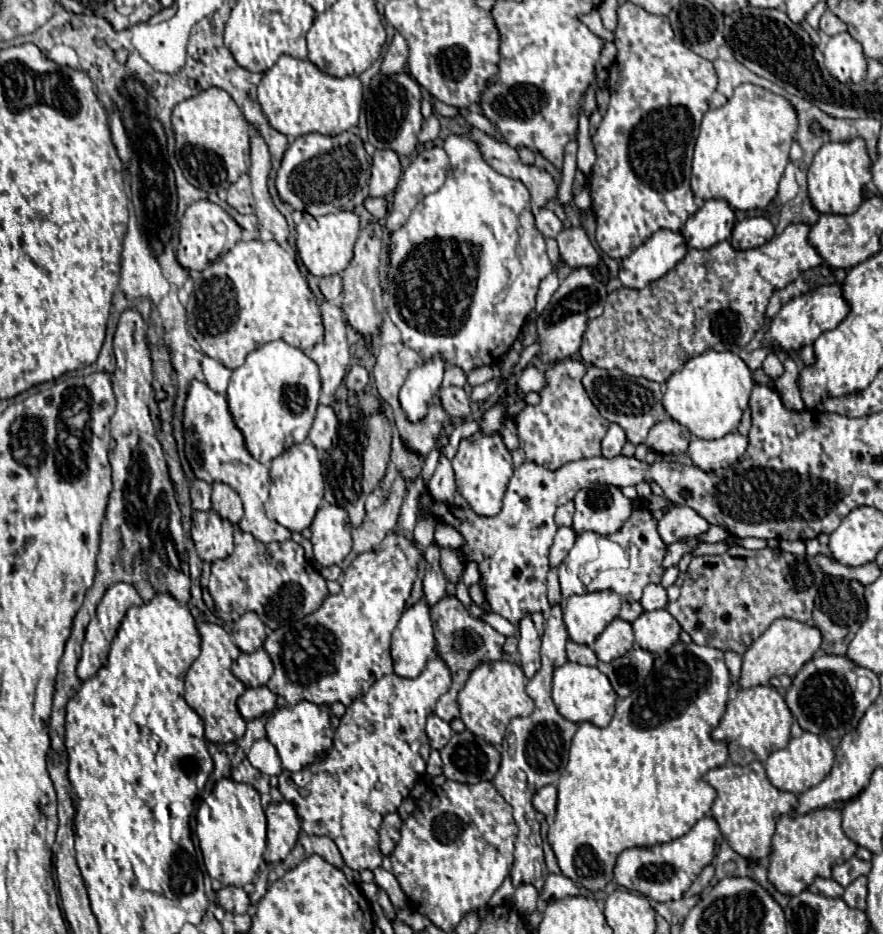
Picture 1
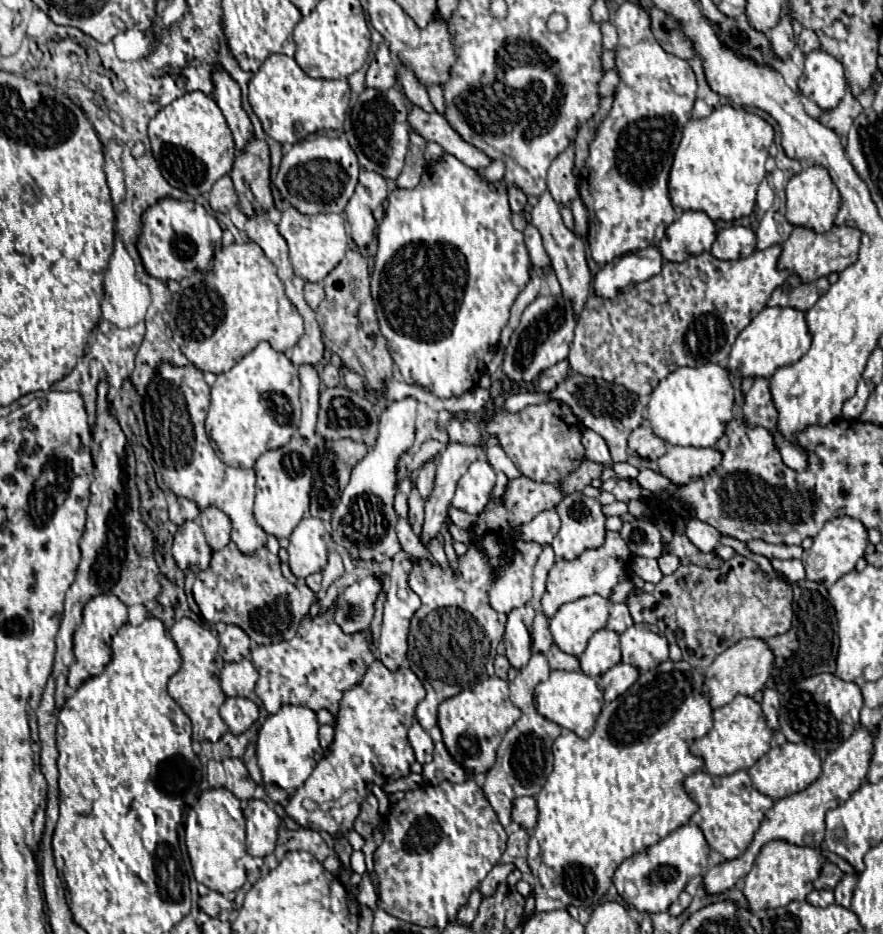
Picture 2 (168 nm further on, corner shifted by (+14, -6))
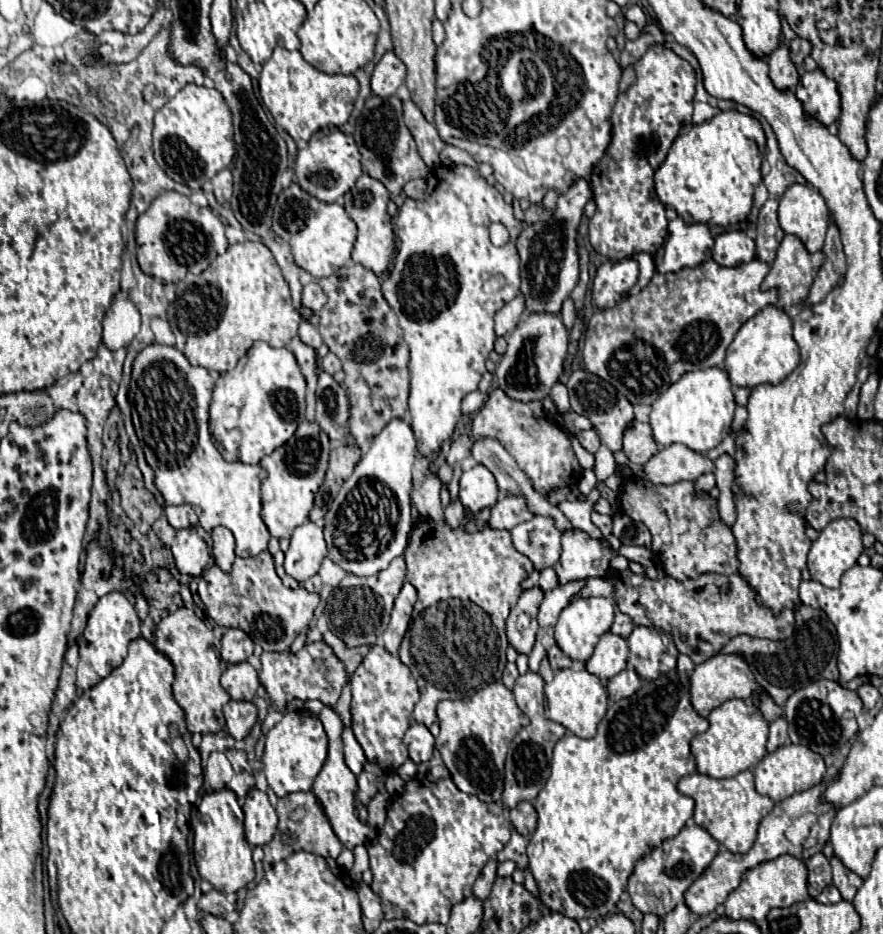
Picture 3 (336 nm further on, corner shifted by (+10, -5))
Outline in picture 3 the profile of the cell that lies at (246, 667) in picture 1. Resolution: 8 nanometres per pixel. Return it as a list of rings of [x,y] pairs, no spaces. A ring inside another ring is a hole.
[[[247,661],[227,665],[227,669],[221,677],[221,685],[231,695],[231,699],[251,701],[255,697],[257,687],[259,687],[257,671]]]

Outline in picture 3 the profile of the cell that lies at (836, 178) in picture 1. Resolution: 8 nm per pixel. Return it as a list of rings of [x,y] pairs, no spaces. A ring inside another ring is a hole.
[[[791,185],[779,203],[779,225],[785,233],[797,235],[809,253],[823,249],[829,227],[829,209],[821,193],[809,185]]]

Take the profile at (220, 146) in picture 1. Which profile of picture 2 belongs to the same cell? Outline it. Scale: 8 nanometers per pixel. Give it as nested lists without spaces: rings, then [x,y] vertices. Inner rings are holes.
[[[203,92],[183,94],[169,106],[161,108],[149,122],[149,140],[163,178],[193,198],[207,194],[233,166],[235,142],[231,130],[217,102]]]

